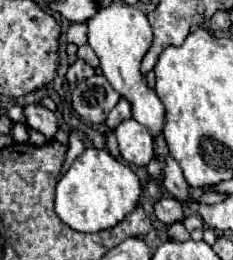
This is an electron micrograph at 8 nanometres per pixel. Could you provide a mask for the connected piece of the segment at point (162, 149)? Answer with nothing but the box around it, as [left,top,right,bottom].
[155,135,195,207]

